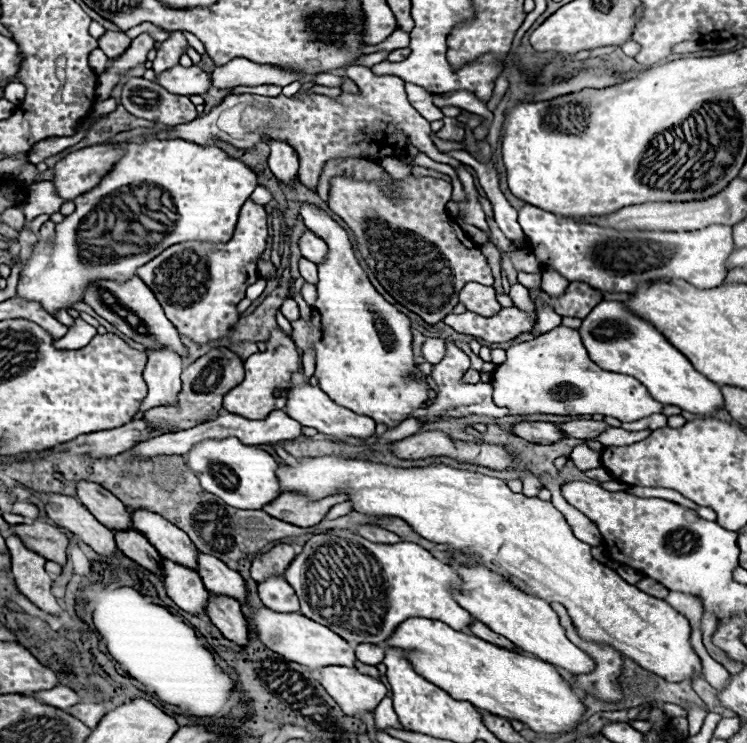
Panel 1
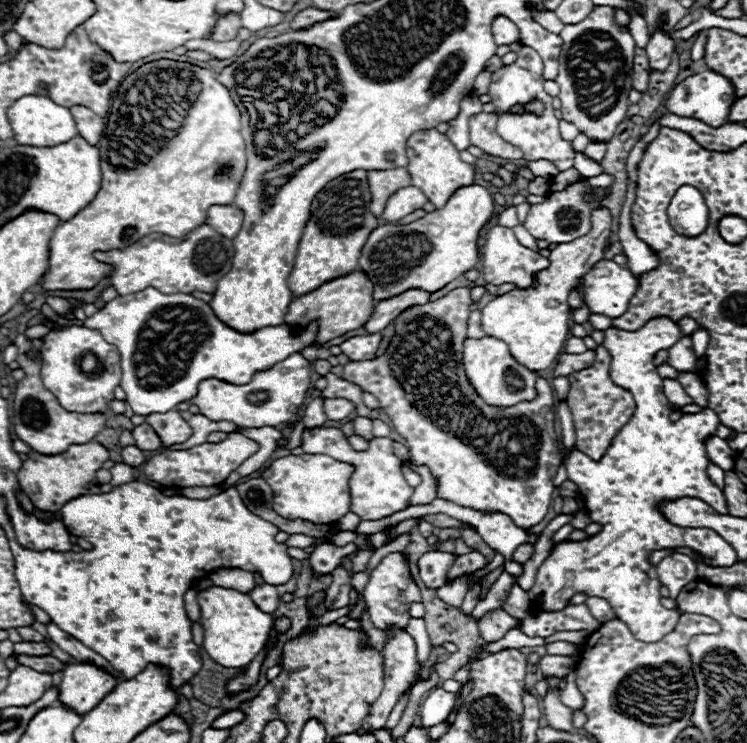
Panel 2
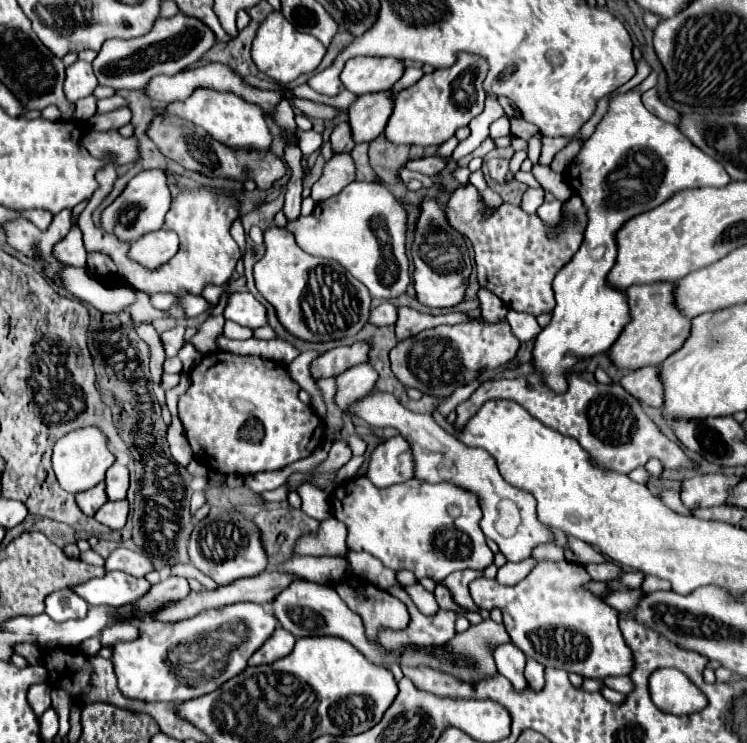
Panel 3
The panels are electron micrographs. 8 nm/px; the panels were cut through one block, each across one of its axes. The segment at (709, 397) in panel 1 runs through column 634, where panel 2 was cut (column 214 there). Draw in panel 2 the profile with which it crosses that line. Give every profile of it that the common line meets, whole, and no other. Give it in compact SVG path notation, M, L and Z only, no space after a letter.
M156 288L110 300L104 310L86 318L82 326L100 330L118 348L122 362L120 386L138 416L164 414L180 402L190 402L198 394L198 384L206 378L246 384L254 372L300 352L316 338L316 322L300 334L292 334L284 324L240 334L222 324L206 302L190 294L162 294Z

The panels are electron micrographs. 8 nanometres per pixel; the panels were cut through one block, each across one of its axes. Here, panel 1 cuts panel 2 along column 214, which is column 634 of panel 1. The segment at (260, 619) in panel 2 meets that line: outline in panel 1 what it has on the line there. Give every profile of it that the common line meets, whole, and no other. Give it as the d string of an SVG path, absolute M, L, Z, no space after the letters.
M322 456L322 458L302 458L298 460L296 466L280 466L278 468L278 478L280 478L280 484L282 484L282 492L302 492L306 494L310 500L318 500L318 498L324 498L328 494L336 494L336 492L348 492L350 494L350 500L354 502L354 510L358 512L364 512L364 514L384 514L384 516L398 516L402 520L406 520L420 536L436 542L436 544L448 544L450 550L460 550L460 548L470 548L472 552L478 552L482 556L482 562L502 574L504 578L508 578L514 586L520 586L520 590L524 590L526 594L534 594L546 602L560 602L566 610L568 610L568 616L572 618L572 624L576 626L576 632L584 638L584 640L592 640L592 642L604 642L604 646L612 646L614 650L618 650L622 656L628 656L632 660L636 660L638 666L644 666L646 670L662 676L664 680L668 682L682 682L682 680L698 680L702 678L702 666L700 666L700 658L698 654L694 652L692 644L690 644L690 624L688 620L676 612L668 602L664 600L656 600L652 596L648 596L646 592L638 590L636 586L624 582L614 570L610 570L608 566L600 564L598 560L592 558L590 554L590 544L586 542L580 542L578 538L574 538L570 526L566 524L566 520L562 518L562 514L550 504L550 502L544 502L540 498L528 498L524 494L514 494L508 484L504 480L498 480L498 478L490 478L490 476L482 476L482 474L476 474L476 472L468 472L468 470L456 470L452 466L444 466L444 464L438 464L438 466L426 466L426 468L408 468L408 470L402 470L402 468L392 468L392 466L384 466L384 464L374 464L374 462L368 462L368 460L352 460L352 458L340 458L340 456Z

